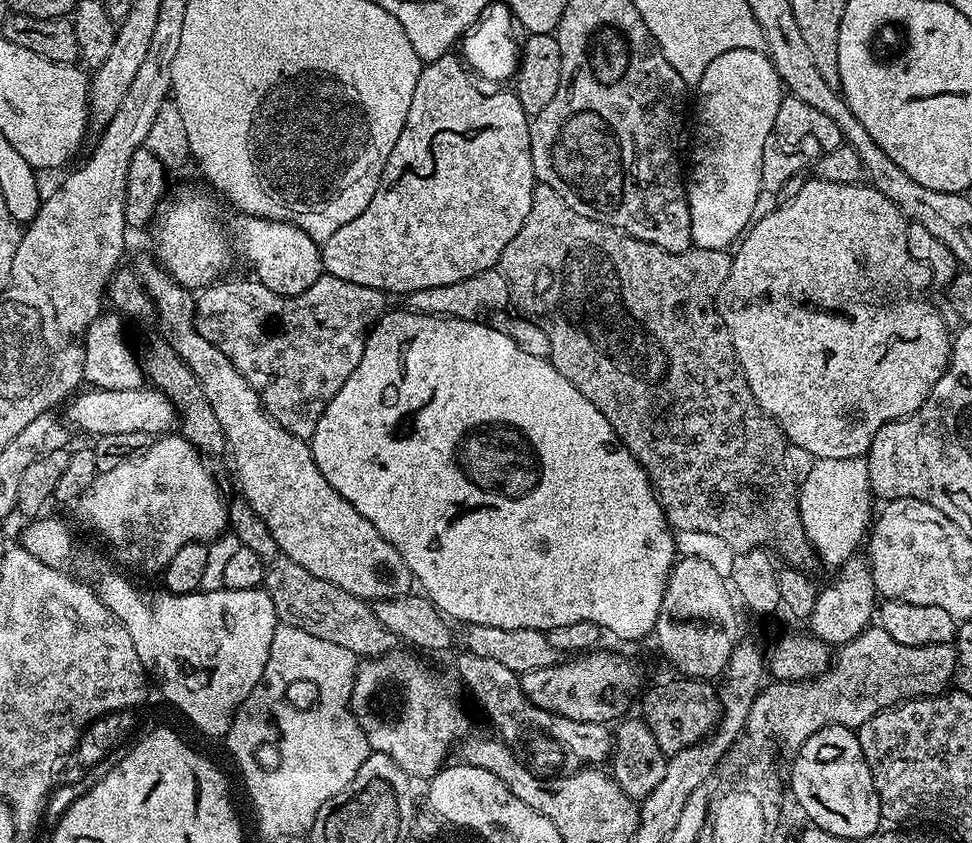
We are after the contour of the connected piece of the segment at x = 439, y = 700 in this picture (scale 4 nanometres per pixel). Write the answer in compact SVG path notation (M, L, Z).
M411 651L399 652L365 659L357 667L352 687L352 713L356 716L358 724L362 726L372 752L381 752L389 756L409 778L416 776L431 778L445 767L449 759L448 751L451 748L453 751L454 745L469 735L468 716L464 713L463 706L448 693L447 686L442 681L435 680L420 665L419 655Z

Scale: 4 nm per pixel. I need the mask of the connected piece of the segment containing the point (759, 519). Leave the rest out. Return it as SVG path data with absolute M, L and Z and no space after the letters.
M537 183L530 202L530 214L526 214L522 230L518 230L518 234L510 238L506 250L502 250L498 271L508 283L511 307L517 313L533 320L538 326L542 326L542 330L546 330L546 338L550 342L547 359L552 361L554 370L558 370L558 374L562 374L566 382L578 386L578 390L582 390L582 394L586 394L586 398L590 398L590 402L598 406L600 413L616 431L616 437L628 447L632 457L640 461L656 492L656 497L664 508L664 516L673 529L680 532L715 534L716 537L722 538L722 542L731 546L736 554L763 546L775 553L781 561L784 559L783 563L787 567L812 570L818 552L806 538L806 530L802 526L798 481L793 476L792 469L788 467L786 458L789 443L775 418L766 414L766 410L762 410L762 406L754 398L750 382L746 382L746 374L736 357L734 342L730 338L727 326L724 325L724 319L720 316L718 301L721 292L724 291L724 283L730 274L731 265L732 256L723 248L693 246L684 252L671 252L662 250L657 244L627 236L617 228L578 214L578 210L570 210L570 206L562 202L558 190L550 190L550 186Z

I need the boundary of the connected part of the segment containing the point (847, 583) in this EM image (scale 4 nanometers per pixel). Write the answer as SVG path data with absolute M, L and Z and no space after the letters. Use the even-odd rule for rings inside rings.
M853 554L843 561L844 569L833 584L828 584L816 593L814 610L806 624L811 635L833 646L849 644L855 636L873 623L878 612L878 593L874 586L874 574L864 554Z

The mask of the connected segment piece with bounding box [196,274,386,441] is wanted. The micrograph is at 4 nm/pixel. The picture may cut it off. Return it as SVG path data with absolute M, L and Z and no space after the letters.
M327 274L318 277L309 289L297 296L283 296L270 290L262 281L220 280L201 287L196 296L196 326L201 334L250 382L252 389L260 395L264 409L272 415L290 434L311 441L318 418L328 403L342 390L346 378L360 367L368 333L386 311L385 293L370 286L358 286L354 282L342 282Z

